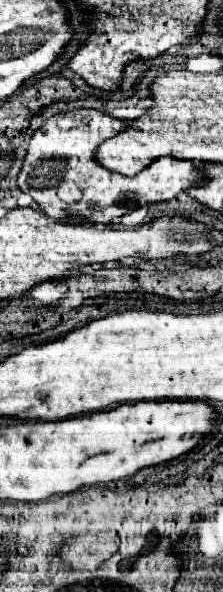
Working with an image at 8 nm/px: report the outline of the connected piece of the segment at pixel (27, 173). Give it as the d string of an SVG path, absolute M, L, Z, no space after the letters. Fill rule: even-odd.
M75 109L55 115L41 129L37 129L29 141L29 149L17 181L19 189L23 193L29 193L41 207L41 211L53 219L83 215L91 223L109 225L113 219L125 215L127 211L133 211L141 205L173 199L179 191L199 187L203 183L203 171L199 171L189 161L179 161L173 157L153 161L143 173L135 177L123 177L99 167L99 163L95 163L97 145L101 145L105 139L111 139L123 129L127 129L127 125L121 119L115 121L115 117L97 109ZM65 181L75 181L81 191L79 201L67 203L57 195L61 183Z

